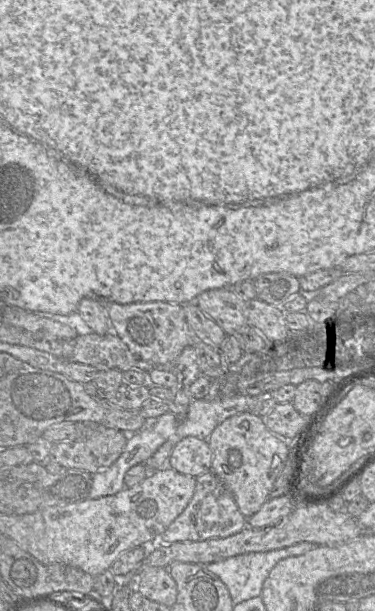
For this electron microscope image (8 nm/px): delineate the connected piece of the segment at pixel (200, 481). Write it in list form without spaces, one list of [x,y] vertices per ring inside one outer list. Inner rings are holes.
[[[209,470],[196,478],[195,493],[185,510],[160,535],[160,544],[204,541],[226,538],[247,526],[247,519],[240,512],[234,496],[226,485]]]

